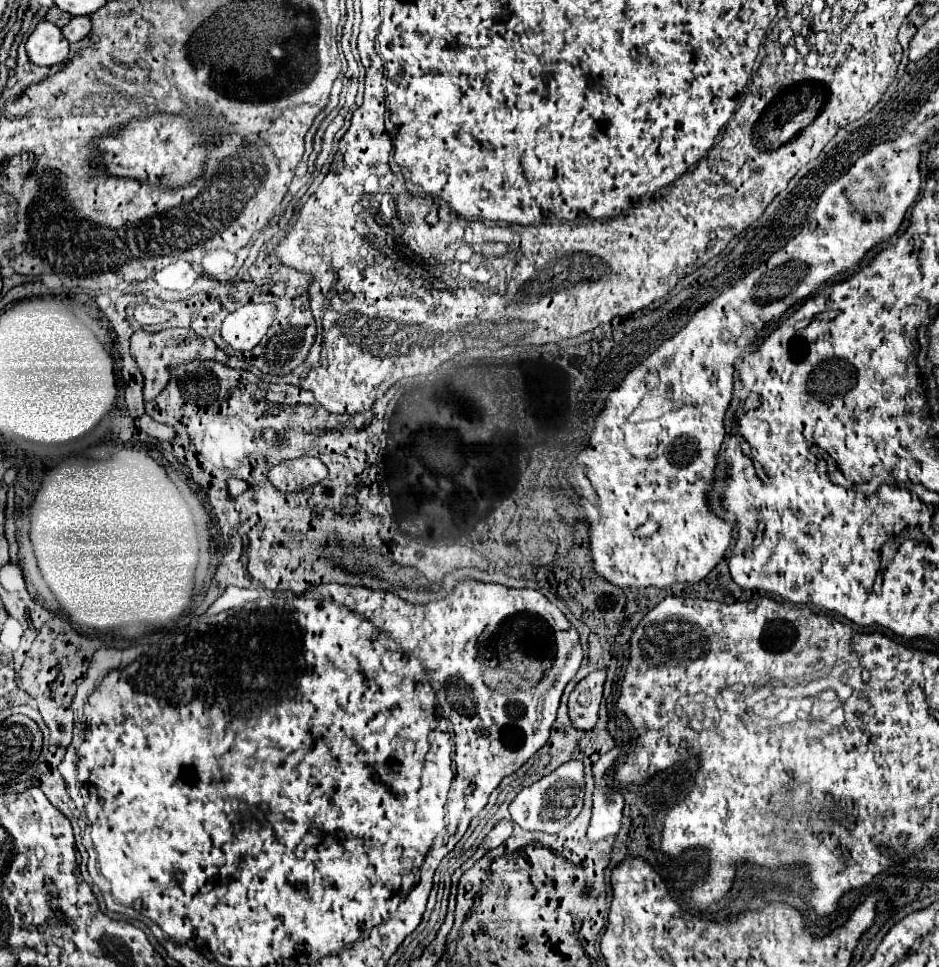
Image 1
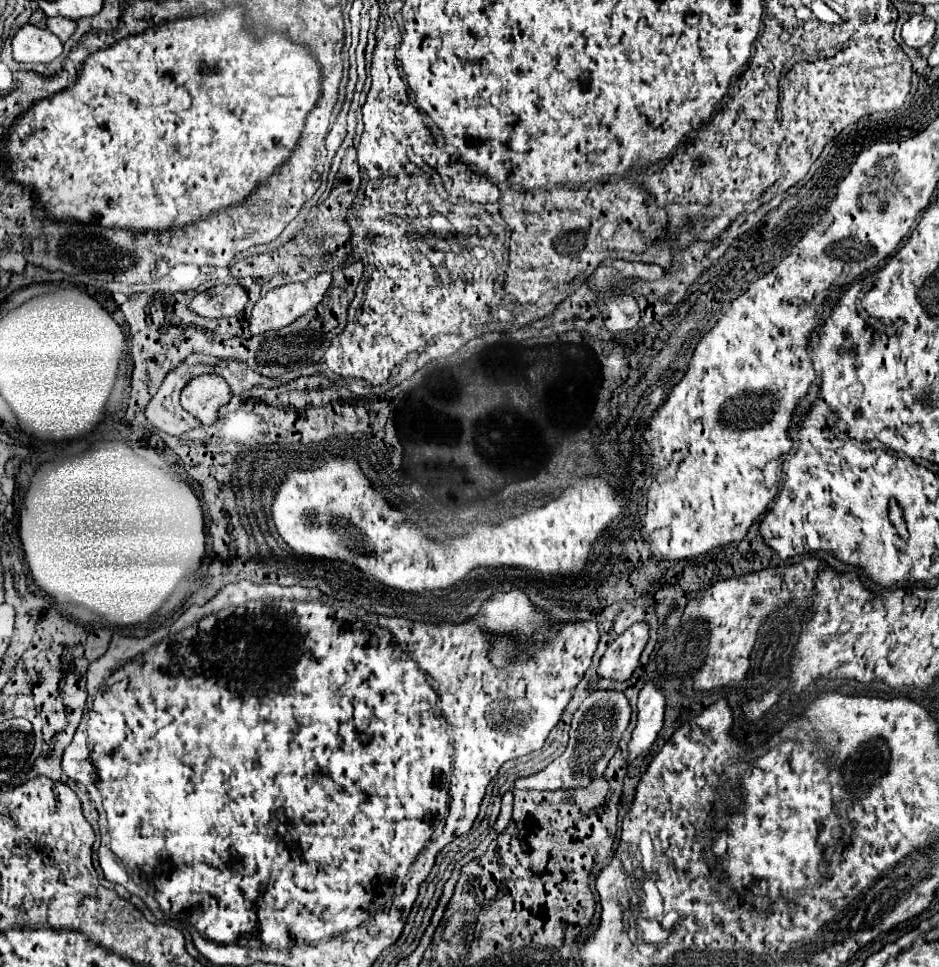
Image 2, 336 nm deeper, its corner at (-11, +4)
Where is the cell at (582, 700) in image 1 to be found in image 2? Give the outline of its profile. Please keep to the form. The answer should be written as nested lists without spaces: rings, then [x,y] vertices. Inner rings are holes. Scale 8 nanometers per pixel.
[[[635,622],[629,630],[625,630],[603,654],[597,674],[613,680],[631,678],[633,670],[639,666],[639,656],[649,642],[649,624]]]

